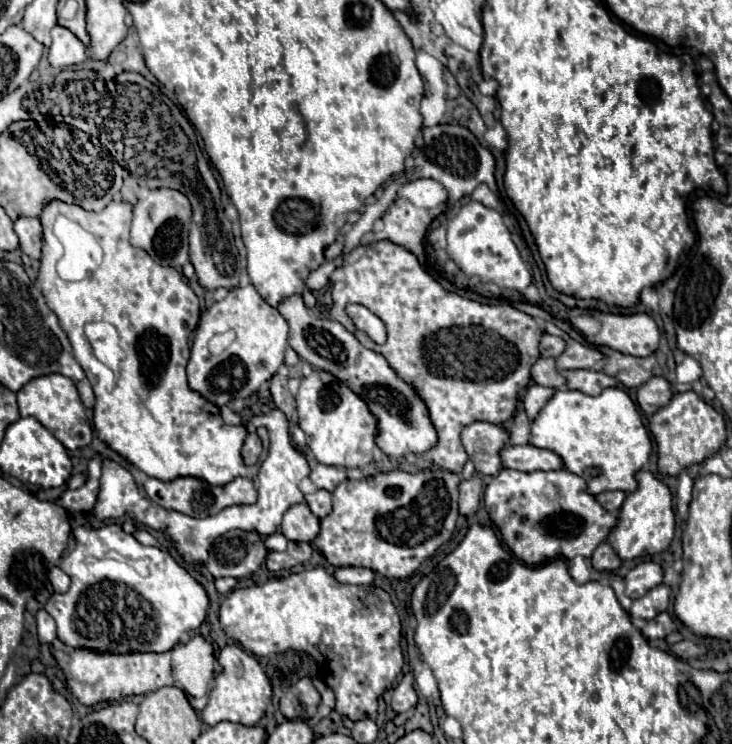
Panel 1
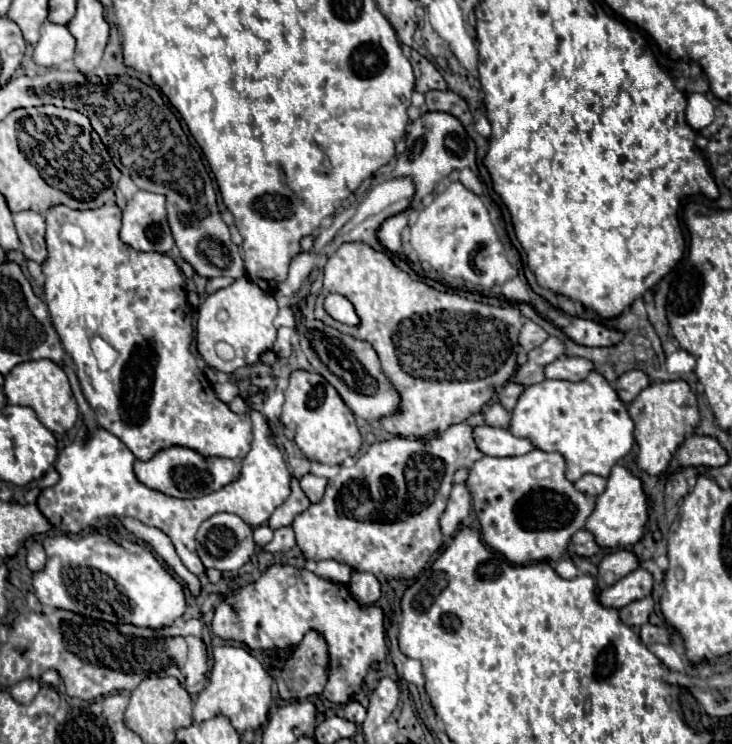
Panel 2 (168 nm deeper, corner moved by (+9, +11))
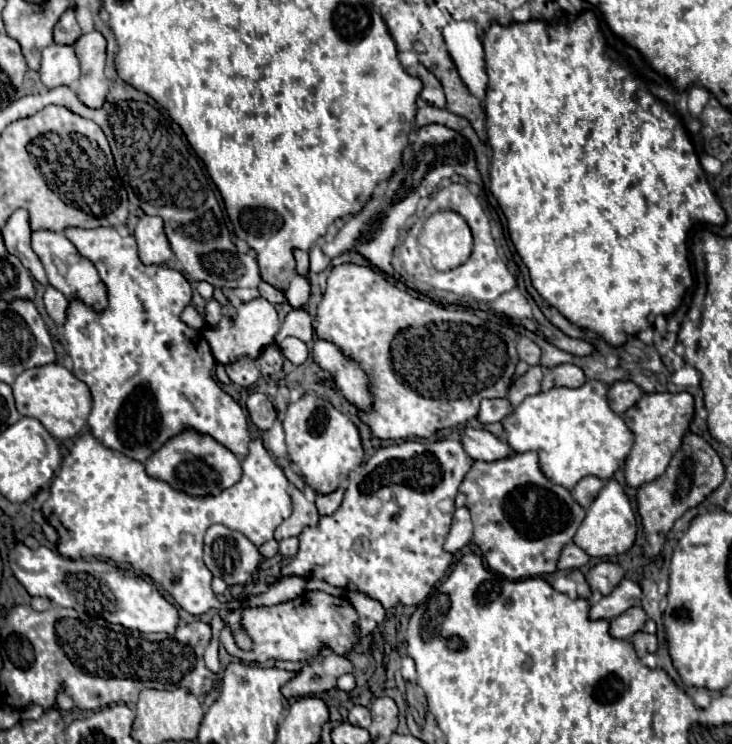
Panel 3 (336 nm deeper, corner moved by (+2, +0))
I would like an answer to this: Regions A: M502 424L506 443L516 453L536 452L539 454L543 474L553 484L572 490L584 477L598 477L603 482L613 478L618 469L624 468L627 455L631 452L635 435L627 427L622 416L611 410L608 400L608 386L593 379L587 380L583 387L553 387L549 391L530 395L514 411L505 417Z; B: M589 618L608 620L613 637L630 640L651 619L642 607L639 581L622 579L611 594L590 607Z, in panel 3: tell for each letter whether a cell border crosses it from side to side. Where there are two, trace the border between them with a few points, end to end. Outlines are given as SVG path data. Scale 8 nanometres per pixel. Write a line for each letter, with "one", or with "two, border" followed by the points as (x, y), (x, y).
A: one
B: two, border (641, 606), (631, 606), (609, 621)

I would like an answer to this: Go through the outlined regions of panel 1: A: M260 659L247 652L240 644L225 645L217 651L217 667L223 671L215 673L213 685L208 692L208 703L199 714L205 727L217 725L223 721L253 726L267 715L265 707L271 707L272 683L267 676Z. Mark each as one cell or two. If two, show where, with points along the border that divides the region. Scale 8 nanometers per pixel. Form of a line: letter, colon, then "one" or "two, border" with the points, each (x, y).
A: one

